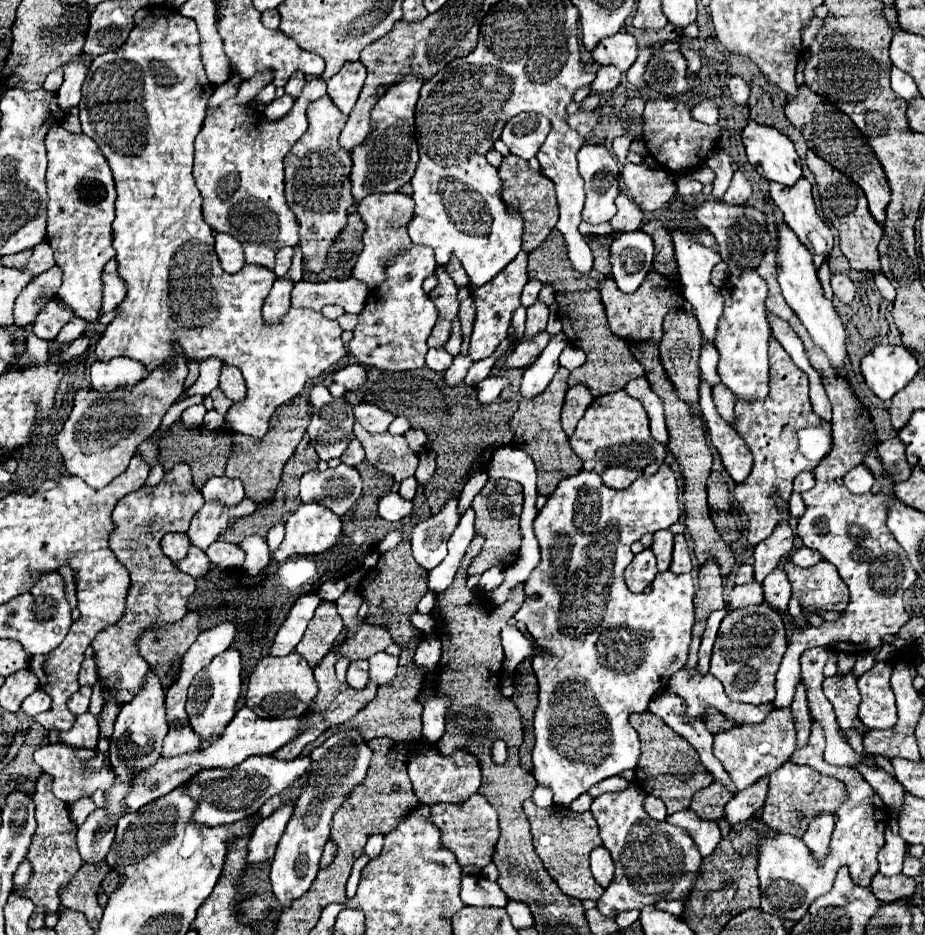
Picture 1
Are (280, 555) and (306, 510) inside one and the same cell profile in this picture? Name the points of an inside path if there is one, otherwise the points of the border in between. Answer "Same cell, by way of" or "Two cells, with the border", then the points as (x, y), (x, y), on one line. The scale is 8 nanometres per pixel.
Same cell, by way of (299, 533)

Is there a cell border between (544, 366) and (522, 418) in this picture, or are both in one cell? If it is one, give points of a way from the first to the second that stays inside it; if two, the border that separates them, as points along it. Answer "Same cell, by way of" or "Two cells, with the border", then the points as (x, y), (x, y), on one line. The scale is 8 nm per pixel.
Two cells, with the border (524, 369), (520, 392), (525, 399), (532, 399), (546, 390), (559, 367)

